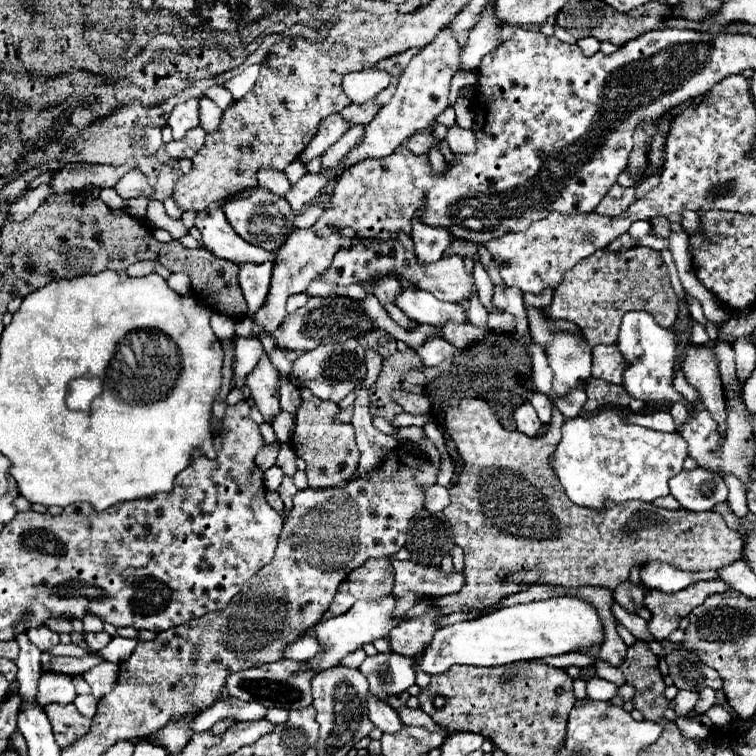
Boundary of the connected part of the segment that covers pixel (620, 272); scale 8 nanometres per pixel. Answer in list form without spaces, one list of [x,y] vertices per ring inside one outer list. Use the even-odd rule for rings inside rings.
[[[644,246],[630,248],[626,252],[608,252],[608,250],[596,250],[590,258],[584,258],[574,268],[566,272],[566,278],[562,284],[554,290],[552,306],[550,306],[550,320],[570,320],[578,324],[582,334],[586,336],[586,342],[590,346],[598,344],[614,344],[620,328],[620,320],[628,310],[646,310],[650,312],[656,322],[662,328],[672,328],[678,318],[678,298],[670,286],[666,264],[660,256],[660,252]]]

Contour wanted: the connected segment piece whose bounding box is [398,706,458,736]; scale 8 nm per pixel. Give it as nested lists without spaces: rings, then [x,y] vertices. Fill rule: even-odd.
[[[404,706],[402,710],[398,710],[398,716],[404,720],[404,724],[412,724],[412,726],[418,726],[418,728],[424,728],[424,730],[434,730],[442,736],[450,736],[450,734],[456,734],[458,730],[450,730],[438,722],[434,722],[424,710],[412,710],[408,706]]]

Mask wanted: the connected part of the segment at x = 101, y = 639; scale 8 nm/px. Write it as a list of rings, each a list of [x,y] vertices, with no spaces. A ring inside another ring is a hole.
[[[88,632],[86,634],[86,644],[92,652],[100,652],[102,648],[106,648],[110,644],[110,634],[108,632]]]

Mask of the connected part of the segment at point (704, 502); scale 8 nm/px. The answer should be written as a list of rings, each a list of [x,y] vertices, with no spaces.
[[[694,468],[682,470],[674,478],[670,478],[670,494],[680,502],[682,508],[704,512],[724,502],[728,496],[728,488],[718,474]]]

